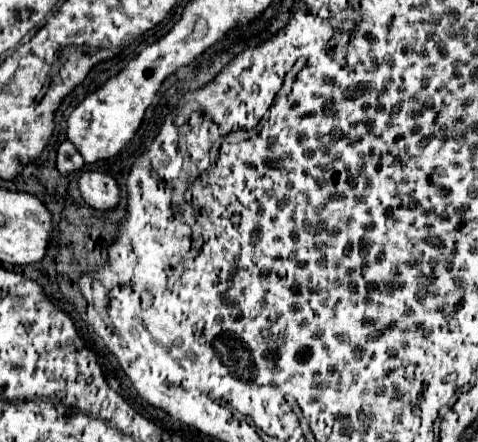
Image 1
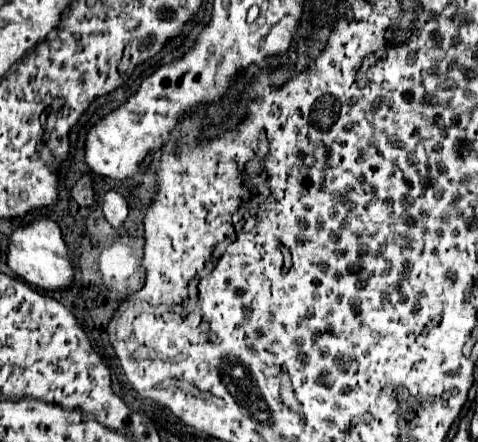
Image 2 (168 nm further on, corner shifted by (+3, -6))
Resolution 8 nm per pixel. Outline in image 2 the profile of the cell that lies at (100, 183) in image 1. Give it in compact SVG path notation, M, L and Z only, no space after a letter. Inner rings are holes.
M107 192L105 194L105 200L103 200L103 214L107 218L107 222L113 226L113 228L119 228L123 226L123 222L127 220L127 202L125 198L119 194L119 192Z

